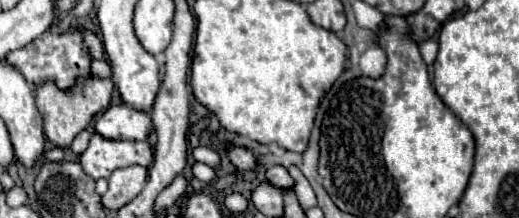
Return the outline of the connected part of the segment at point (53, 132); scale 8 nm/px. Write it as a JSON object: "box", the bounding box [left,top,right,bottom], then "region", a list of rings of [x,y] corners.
{"box":[35,78,113,148],"region":[[[77,78],[75,84],[69,90],[61,90],[55,82],[47,80],[37,86],[35,90],[35,102],[37,110],[43,116],[43,130],[49,142],[53,142],[59,148],[67,148],[73,138],[87,128],[87,124],[93,120],[97,112],[103,112],[109,106],[109,98],[113,92],[111,78]]]}

